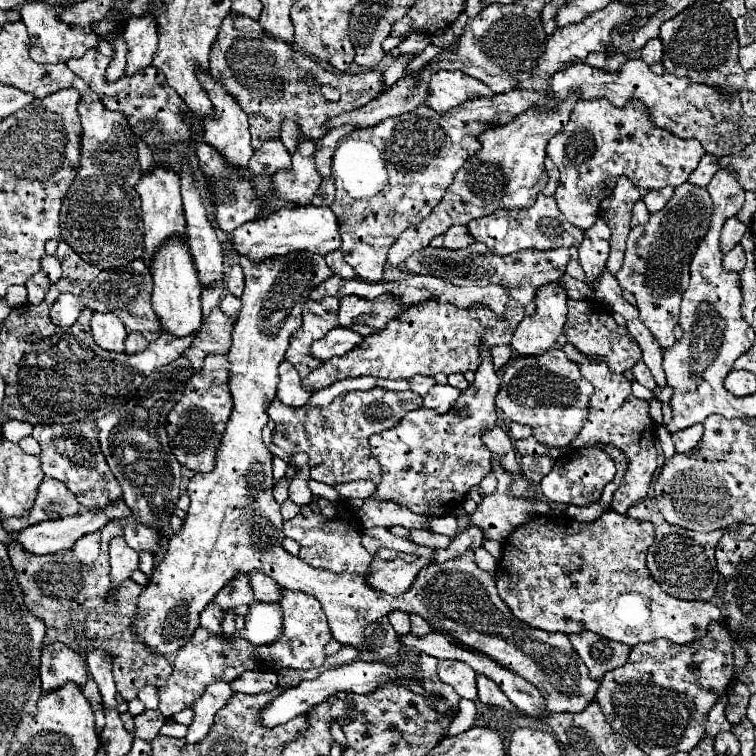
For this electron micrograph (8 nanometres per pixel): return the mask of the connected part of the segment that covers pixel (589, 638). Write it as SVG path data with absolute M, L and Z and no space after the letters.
M581 632L581 634L569 634L569 640L573 648L577 650L579 658L589 668L591 678L603 678L605 672L619 668L627 662L631 646L613 642L609 638L603 638L593 632Z

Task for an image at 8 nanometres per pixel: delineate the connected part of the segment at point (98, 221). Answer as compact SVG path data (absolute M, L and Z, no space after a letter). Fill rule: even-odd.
M75 78L73 88L81 94L77 106L83 126L81 168L61 206L61 238L85 262L101 270L125 266L145 252L141 202L133 188L141 176L135 138L125 114L107 110L85 80Z

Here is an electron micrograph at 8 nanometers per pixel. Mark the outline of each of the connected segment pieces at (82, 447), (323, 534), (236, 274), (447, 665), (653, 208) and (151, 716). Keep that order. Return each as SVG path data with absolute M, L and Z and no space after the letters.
M71 422L71 424L39 424L31 434L41 444L41 468L47 476L61 480L75 498L89 510L105 510L111 502L123 500L123 492L111 474L99 444L97 422Z
M313 498L311 502L301 506L301 512L283 524L283 534L289 538L295 538L301 544L299 558L307 562L309 566L315 566L319 570L329 570L333 574L349 572L355 576L365 576L373 554L367 552L361 544L361 524L355 514L355 510L345 500L327 500L327 498Z
M235 264L235 266L229 270L229 274L227 274L227 290L229 290L233 296L241 298L243 288L245 288L245 274L243 274L243 268L241 268L239 264Z
M439 660L437 672L439 672L441 682L453 686L461 698L477 700L477 688L475 688L477 674L473 672L469 664L457 662L457 660Z
M665 186L665 188L661 188L661 190L649 190L649 192L643 196L643 202L647 204L649 212L659 212L671 196L673 196L673 186Z
M145 710L143 714L135 716L135 736L143 740L153 740L163 724L163 716L157 710Z

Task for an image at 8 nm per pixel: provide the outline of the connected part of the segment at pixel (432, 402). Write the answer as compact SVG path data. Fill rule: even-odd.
M435 384L427 392L427 396L423 398L423 408L435 410L437 414L447 414L455 406L459 396L461 394L457 394L457 388L453 388L453 386L449 386L449 384L439 386L439 384Z

